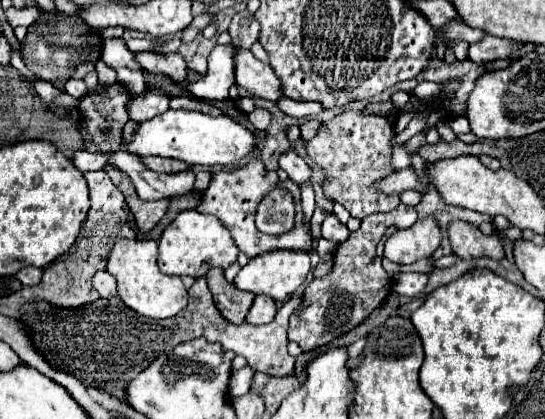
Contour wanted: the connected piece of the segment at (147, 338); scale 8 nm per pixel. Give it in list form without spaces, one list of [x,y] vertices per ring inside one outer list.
[[[200,277],[188,291],[186,309],[162,321],[140,317],[130,307],[126,307],[120,297],[98,299],[94,303],[68,309],[54,307],[48,301],[26,301],[20,305],[20,311],[26,313],[22,313],[22,319],[18,321],[28,329],[32,345],[54,369],[70,373],[80,381],[94,381],[92,385],[96,389],[102,389],[104,393],[110,393],[120,401],[128,403],[126,387],[138,373],[142,373],[156,357],[160,357],[160,353],[166,353],[176,345],[188,343],[198,337],[204,337],[210,343],[220,343],[222,349],[242,355],[254,371],[262,371],[276,377],[292,375],[296,359],[290,357],[286,351],[286,329],[288,317],[298,309],[300,303],[302,297],[290,297],[286,305],[278,309],[276,319],[268,325],[256,327],[246,321],[234,325],[220,315],[212,301],[212,293],[206,285],[206,279]]]

